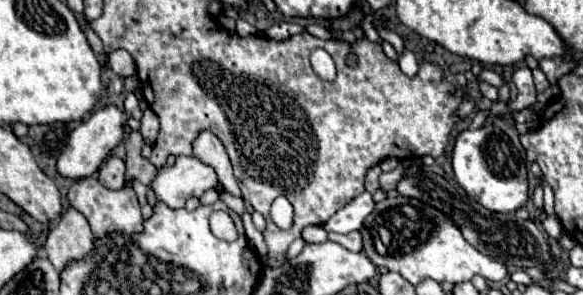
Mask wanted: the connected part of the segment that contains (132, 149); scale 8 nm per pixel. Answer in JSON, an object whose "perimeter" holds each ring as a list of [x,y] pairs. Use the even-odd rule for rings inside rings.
{"perimeter":[[[133,131],[127,139],[127,159],[125,159],[127,179],[125,179],[125,187],[129,187],[133,181],[149,185],[151,179],[157,175],[157,167],[149,159],[141,157],[141,147],[143,147],[143,137],[141,137],[141,133]]]}

